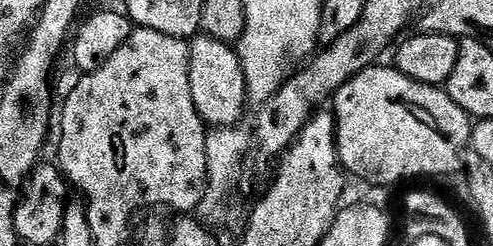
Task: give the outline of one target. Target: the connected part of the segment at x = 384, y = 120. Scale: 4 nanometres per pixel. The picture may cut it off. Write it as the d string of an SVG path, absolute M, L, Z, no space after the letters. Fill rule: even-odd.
M376 65L357 73L340 89L333 100L335 139L340 162L348 176L356 175L367 183L391 187L402 179L419 179L422 175L451 175L462 168L473 143L473 120L447 96L443 87L430 87L413 81L394 66Z

